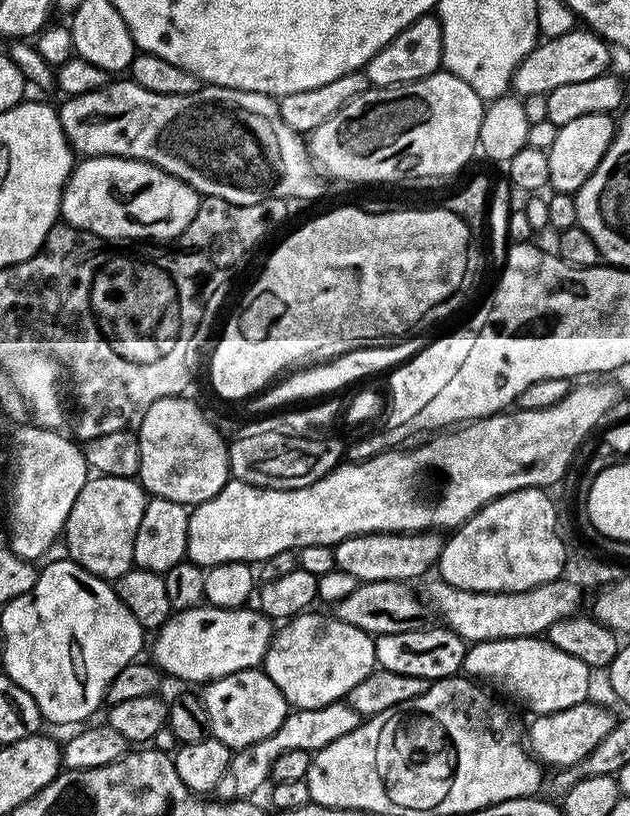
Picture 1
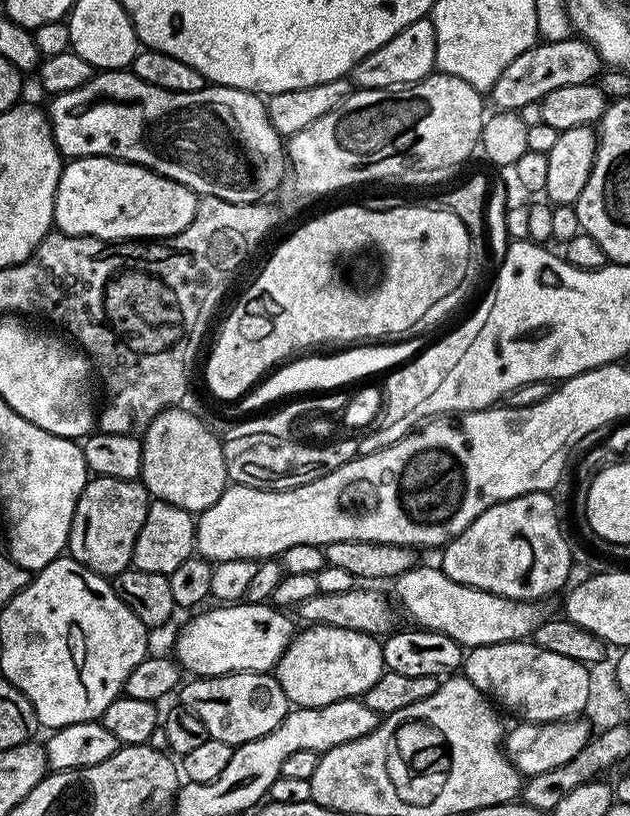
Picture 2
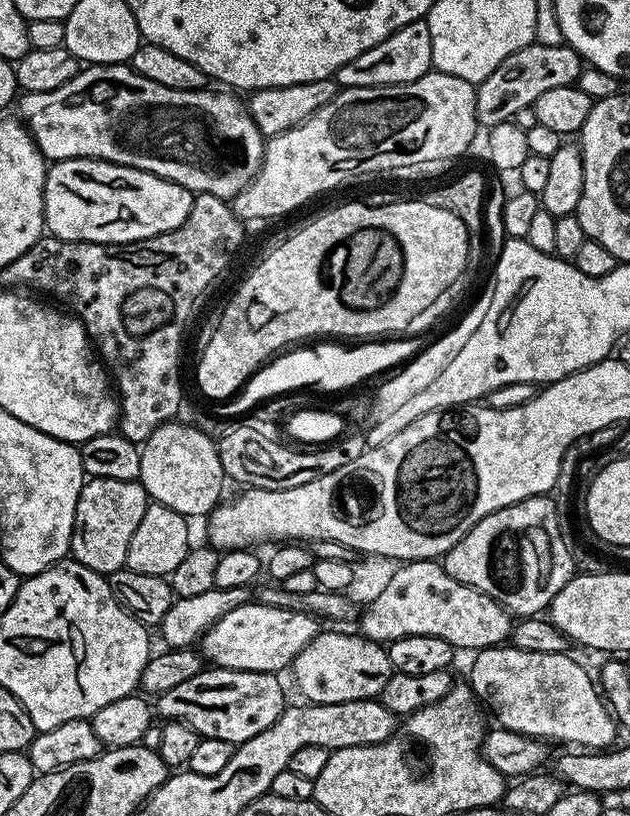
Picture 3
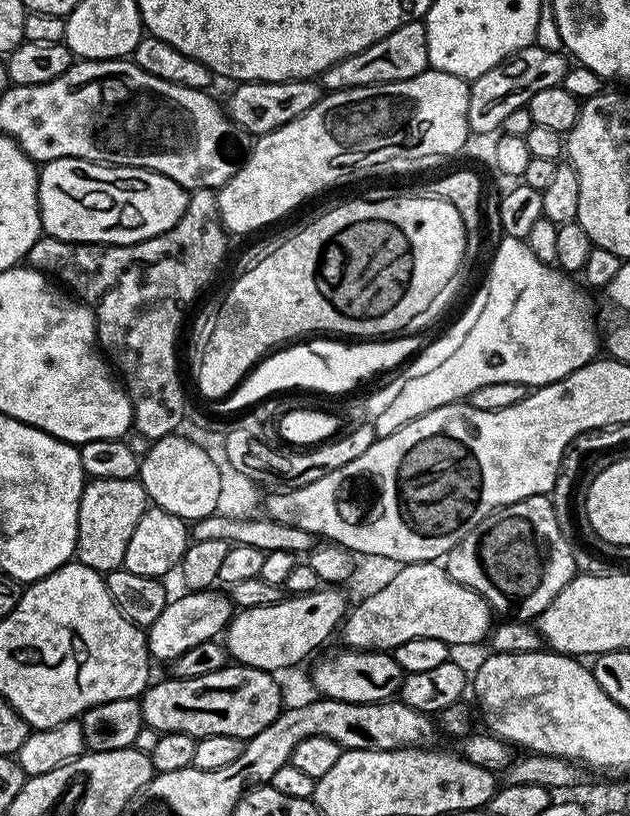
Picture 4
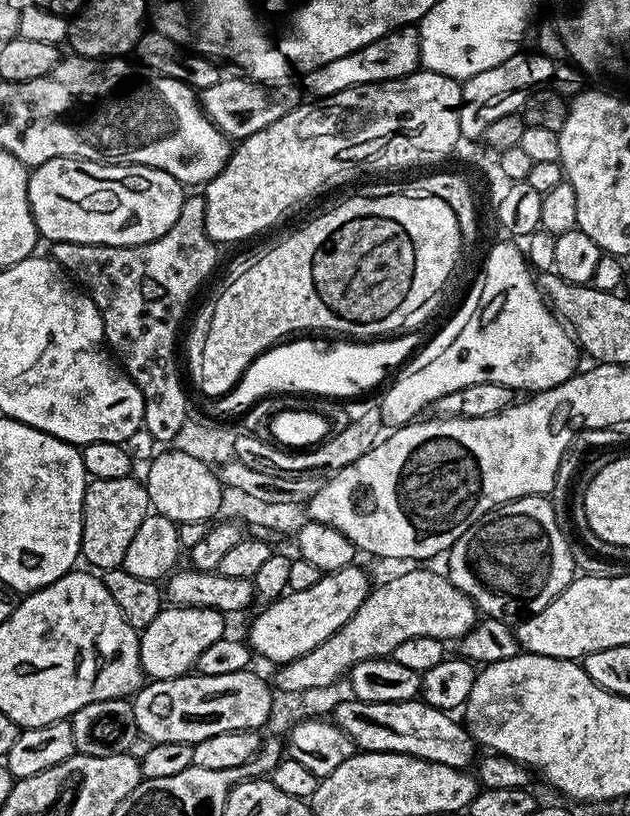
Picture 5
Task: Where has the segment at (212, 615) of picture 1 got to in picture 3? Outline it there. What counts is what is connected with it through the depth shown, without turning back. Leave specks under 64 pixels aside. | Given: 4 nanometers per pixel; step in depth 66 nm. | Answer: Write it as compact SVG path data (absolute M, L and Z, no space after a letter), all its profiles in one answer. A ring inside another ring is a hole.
M249 602L230 610L202 637L202 652L218 668L234 671L260 671L275 674L287 669L293 658L316 637L318 621L315 616L282 610L259 602Z

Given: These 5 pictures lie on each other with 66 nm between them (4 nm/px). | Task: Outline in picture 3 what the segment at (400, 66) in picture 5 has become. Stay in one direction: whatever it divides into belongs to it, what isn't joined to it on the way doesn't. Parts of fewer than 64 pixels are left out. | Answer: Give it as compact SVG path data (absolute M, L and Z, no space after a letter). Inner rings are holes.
M427 19L415 20L402 26L390 38L378 42L378 46L370 46L358 58L346 62L337 70L334 77L341 89L345 88L372 88L378 86L394 86L414 82L428 72L433 71L432 47L430 46L430 26Z

